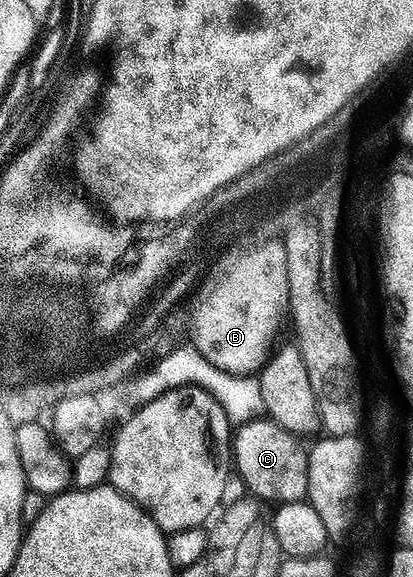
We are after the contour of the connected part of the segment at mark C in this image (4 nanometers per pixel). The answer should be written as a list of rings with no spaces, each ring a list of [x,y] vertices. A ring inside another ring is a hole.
[[[270,418],[246,420],[234,429],[231,442],[233,468],[252,497],[274,502],[299,502],[306,497],[303,495],[307,488],[309,492],[307,452],[299,449],[295,440],[298,439],[292,433]]]

